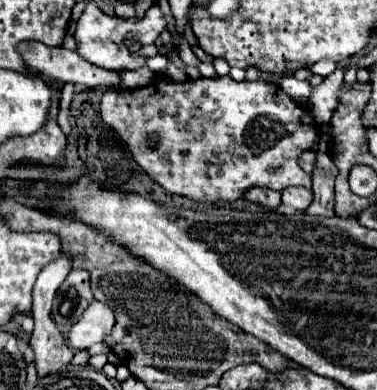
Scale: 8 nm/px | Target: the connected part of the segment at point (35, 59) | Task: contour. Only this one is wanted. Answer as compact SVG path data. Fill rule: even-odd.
M21 41L17 45L17 51L21 53L25 65L31 71L47 75L49 79L57 79L57 81L63 81L63 83L71 81L71 83L75 83L79 87L85 87L85 89L91 89L91 87L107 89L107 87L117 87L119 85L117 73L111 73L107 69L91 65L89 61L79 57L79 53L75 53L75 51L69 51L69 49L63 49L63 47L47 47L43 43L39 43L39 41Z

